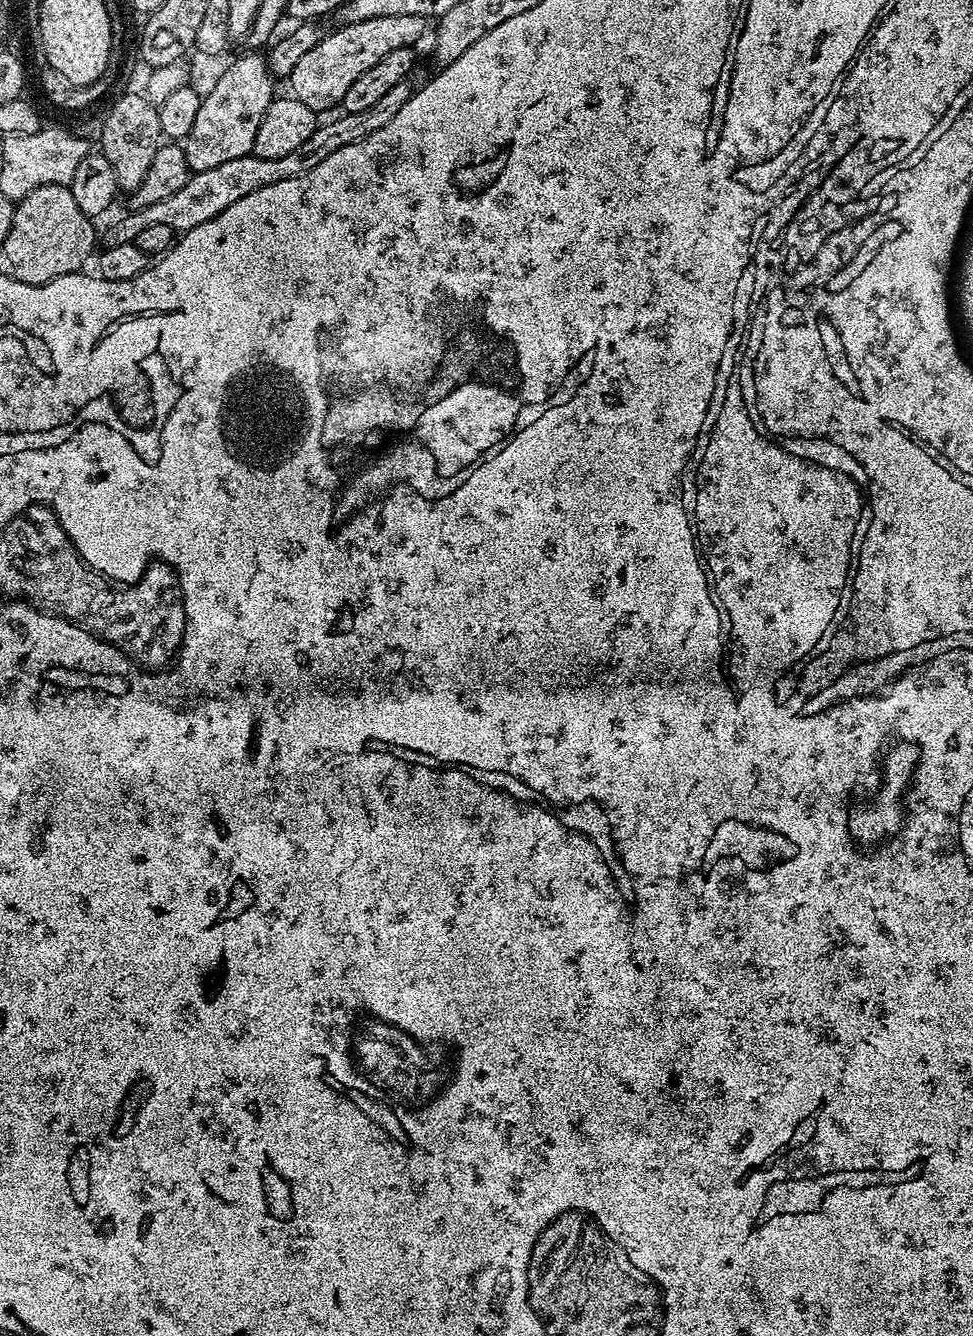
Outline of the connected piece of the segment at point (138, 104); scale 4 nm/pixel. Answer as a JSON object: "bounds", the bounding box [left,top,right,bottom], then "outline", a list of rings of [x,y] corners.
{"bounds":[98,92,165,194],"outline":[[[132,92],[113,102],[112,109],[100,128],[98,148],[104,153],[106,162],[114,166],[116,186],[121,193],[130,194],[135,188],[142,186],[142,178],[146,178],[146,170],[150,170],[150,162],[154,162],[154,154],[158,154],[165,139],[157,109],[157,105],[148,101],[147,95],[140,93],[139,96]]]}

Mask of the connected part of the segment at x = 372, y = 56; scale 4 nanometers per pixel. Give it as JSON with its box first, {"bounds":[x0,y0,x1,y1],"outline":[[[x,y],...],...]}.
{"bounds":[290,14,425,114],"outline":[[[390,14],[382,18],[366,18],[353,24],[341,23],[337,32],[329,31],[306,55],[294,66],[290,77],[291,95],[298,102],[310,106],[310,110],[323,114],[327,108],[343,105],[346,90],[370,66],[375,66],[386,54],[399,48],[412,48],[424,36],[425,17],[414,14]]]}

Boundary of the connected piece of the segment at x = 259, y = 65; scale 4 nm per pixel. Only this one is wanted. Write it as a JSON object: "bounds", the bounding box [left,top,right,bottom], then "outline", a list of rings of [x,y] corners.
{"bounds":[182,55,274,172],"outline":[[[263,55],[236,56],[231,61],[226,74],[215,83],[215,89],[203,96],[194,126],[182,140],[186,162],[193,172],[211,170],[213,166],[222,166],[222,162],[251,153],[258,126],[262,126],[262,118],[274,99],[272,83],[274,77]]]}

